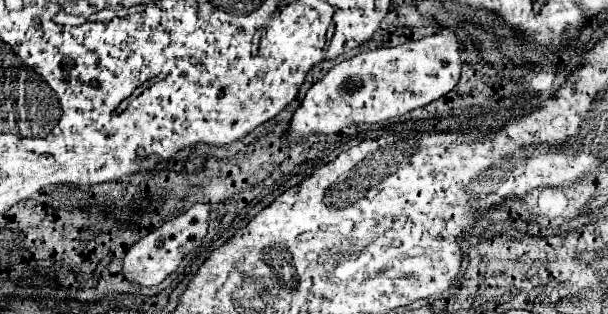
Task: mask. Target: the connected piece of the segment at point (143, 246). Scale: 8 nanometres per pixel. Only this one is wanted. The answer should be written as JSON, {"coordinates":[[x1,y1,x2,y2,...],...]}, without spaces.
{"coordinates":[[194,204,188,212,180,214,174,220,168,220,162,224,162,228,150,232,148,236,144,236,142,240,138,240,126,254,124,258,124,266,122,266,122,276,138,286,158,286,168,274,172,274,178,264,182,262,182,258,200,246,200,242,204,240,206,232,208,232,208,204]]}

